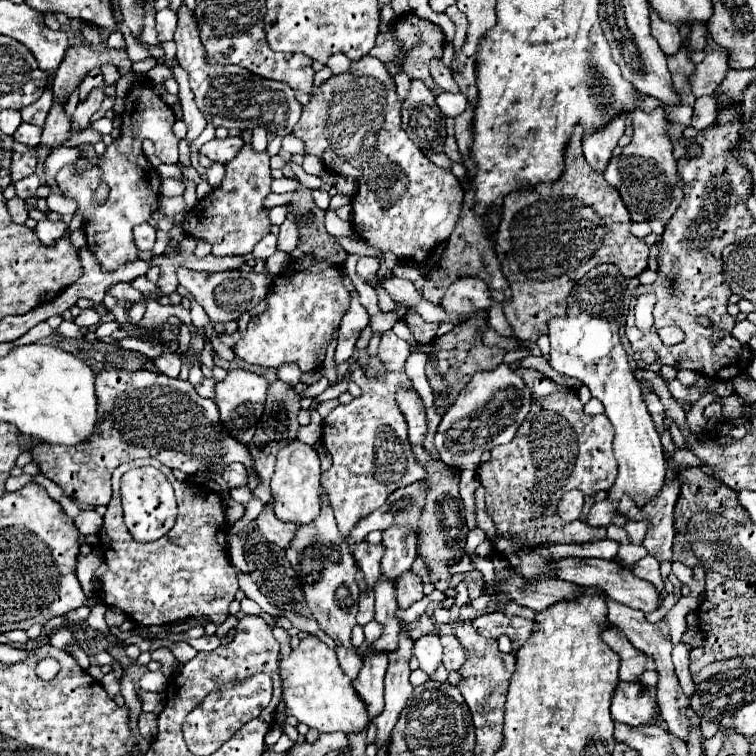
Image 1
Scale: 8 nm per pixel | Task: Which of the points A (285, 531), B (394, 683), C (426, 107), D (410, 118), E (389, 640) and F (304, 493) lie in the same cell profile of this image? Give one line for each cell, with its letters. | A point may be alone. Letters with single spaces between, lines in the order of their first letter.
A
B
C D
E
F

